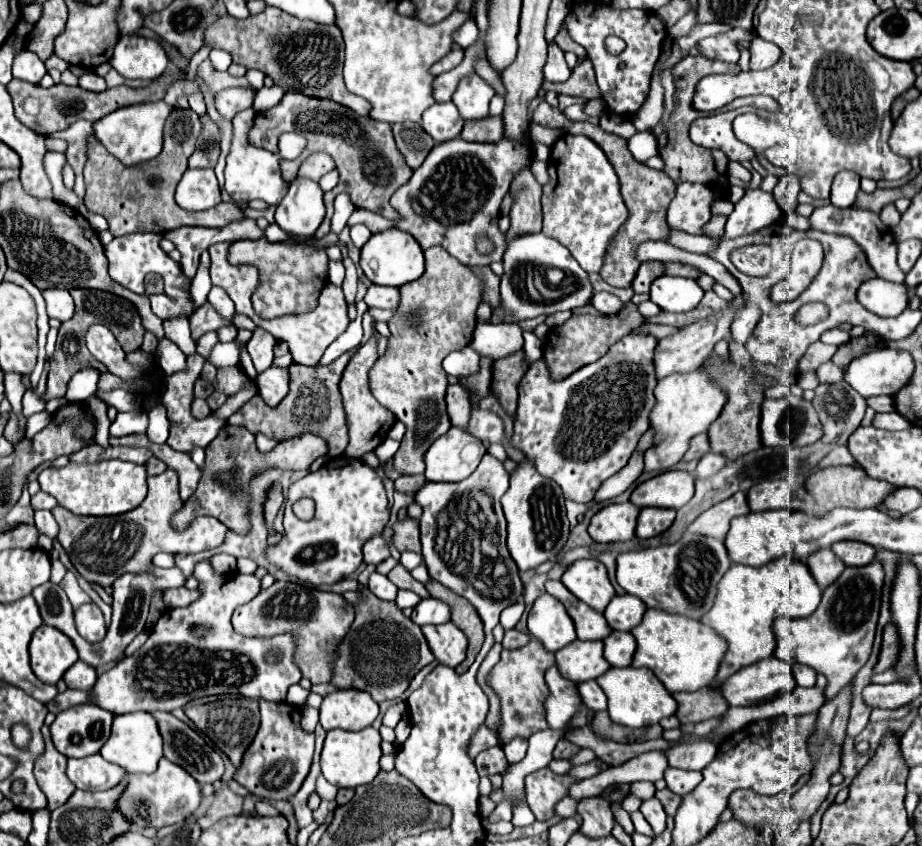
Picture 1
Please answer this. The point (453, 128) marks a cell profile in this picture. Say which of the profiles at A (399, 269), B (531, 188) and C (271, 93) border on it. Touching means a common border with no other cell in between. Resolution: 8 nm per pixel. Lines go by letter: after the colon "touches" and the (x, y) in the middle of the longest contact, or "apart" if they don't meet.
A: apart
B: apart
C: apart

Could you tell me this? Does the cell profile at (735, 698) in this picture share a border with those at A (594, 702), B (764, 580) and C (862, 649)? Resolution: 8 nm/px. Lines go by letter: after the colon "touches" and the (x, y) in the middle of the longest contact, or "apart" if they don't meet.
A: apart
B: touches (746, 666)
C: touches (782, 660)

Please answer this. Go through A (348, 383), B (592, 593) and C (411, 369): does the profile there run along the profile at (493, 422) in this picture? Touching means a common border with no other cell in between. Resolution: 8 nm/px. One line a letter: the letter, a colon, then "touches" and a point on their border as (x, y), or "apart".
A: apart
B: apart
C: apart

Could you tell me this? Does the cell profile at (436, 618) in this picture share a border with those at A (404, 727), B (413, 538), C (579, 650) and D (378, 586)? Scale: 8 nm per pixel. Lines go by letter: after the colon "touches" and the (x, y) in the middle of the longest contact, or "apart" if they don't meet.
A: apart
B: apart
C: apart
D: apart

